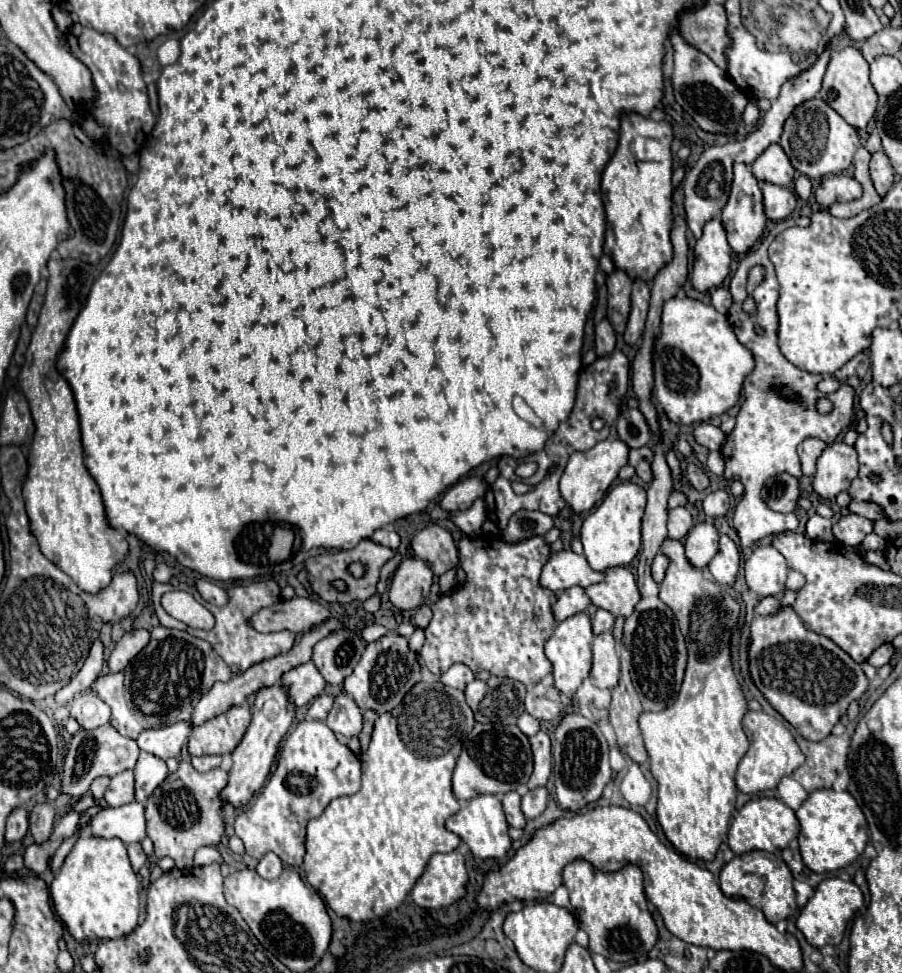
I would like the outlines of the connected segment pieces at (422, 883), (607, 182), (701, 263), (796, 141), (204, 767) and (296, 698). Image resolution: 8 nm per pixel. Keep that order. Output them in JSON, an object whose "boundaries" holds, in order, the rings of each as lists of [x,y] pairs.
{"boundaries":[[[[459,851],[435,853],[417,879],[411,899],[425,909],[441,909],[465,895],[467,869]]],[[[623,115],[619,147],[601,177],[601,197],[609,221],[604,253],[613,259],[617,269],[625,269],[631,279],[647,283],[673,259],[673,245],[669,239],[673,227],[671,143],[673,131],[667,121]]],[[[719,219],[709,221],[703,227],[703,237],[695,245],[695,261],[691,283],[697,291],[709,291],[719,287],[729,275],[731,247],[725,237],[725,229]]],[[[809,99],[791,113],[789,121],[785,121],[779,145],[799,173],[807,175],[809,179],[821,179],[847,171],[861,143],[857,131],[835,109],[821,99]]],[[[213,755],[213,757],[191,757],[191,765],[197,769],[197,771],[211,771],[211,769],[217,769],[221,765],[223,757],[219,755]]],[[[313,661],[293,667],[285,677],[281,677],[281,687],[285,689],[289,701],[299,709],[305,707],[309,701],[313,701],[323,689],[325,689],[325,679],[313,665]]]]}

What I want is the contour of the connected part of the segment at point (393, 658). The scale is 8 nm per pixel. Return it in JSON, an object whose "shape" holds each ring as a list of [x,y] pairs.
{"shape":[[[389,633],[373,643],[367,643],[367,649],[363,651],[357,667],[345,679],[345,693],[353,697],[361,711],[375,711],[377,715],[381,715],[393,711],[403,701],[405,693],[409,693],[409,689],[413,689],[413,685],[421,681],[421,675],[423,663],[409,649],[409,639],[397,633]]]}

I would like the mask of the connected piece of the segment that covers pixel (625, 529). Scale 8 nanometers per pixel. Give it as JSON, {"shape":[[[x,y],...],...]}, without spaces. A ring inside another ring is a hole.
{"shape":[[[629,481],[613,485],[603,503],[583,521],[581,543],[585,559],[593,571],[605,573],[609,567],[629,565],[641,549],[641,517],[645,511],[645,489]]]}

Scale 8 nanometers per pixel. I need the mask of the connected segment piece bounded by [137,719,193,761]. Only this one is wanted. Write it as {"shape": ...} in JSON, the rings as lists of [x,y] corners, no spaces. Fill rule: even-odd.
{"shape":[[[177,721],[173,725],[167,727],[159,727],[159,729],[147,729],[137,737],[137,745],[147,751],[157,755],[159,759],[169,759],[169,757],[177,757],[179,751],[183,749],[183,745],[187,743],[189,733],[193,731],[193,721]]]}

